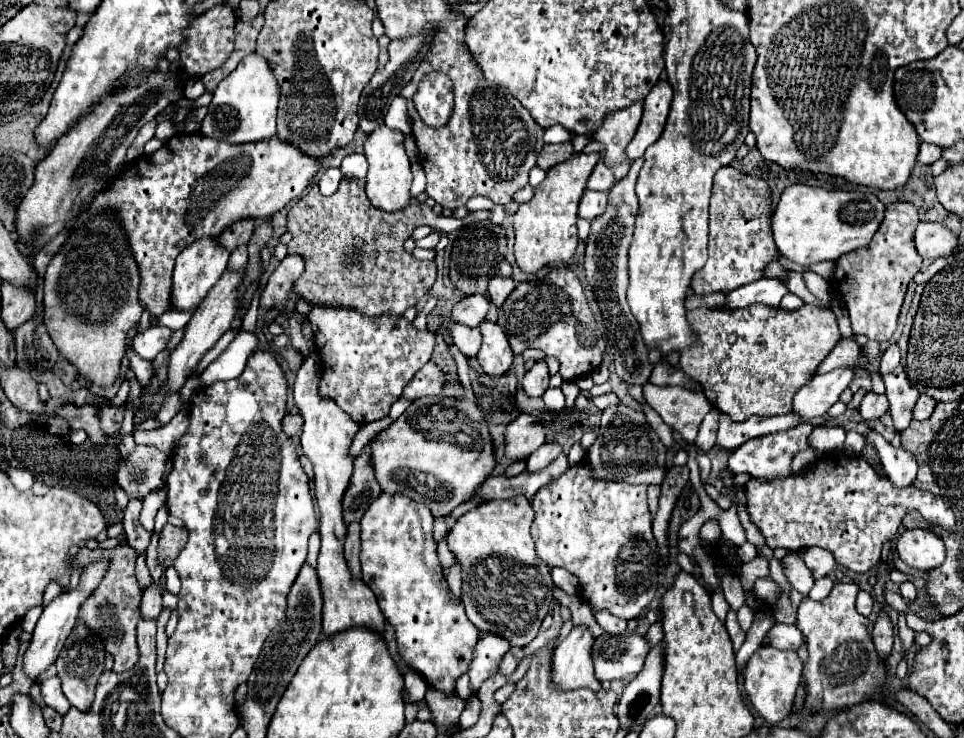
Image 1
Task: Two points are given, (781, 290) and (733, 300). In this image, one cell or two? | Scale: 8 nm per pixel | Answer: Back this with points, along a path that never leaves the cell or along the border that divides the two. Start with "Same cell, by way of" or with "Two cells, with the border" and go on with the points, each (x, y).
Same cell, by way of (759, 287), (736, 301)

